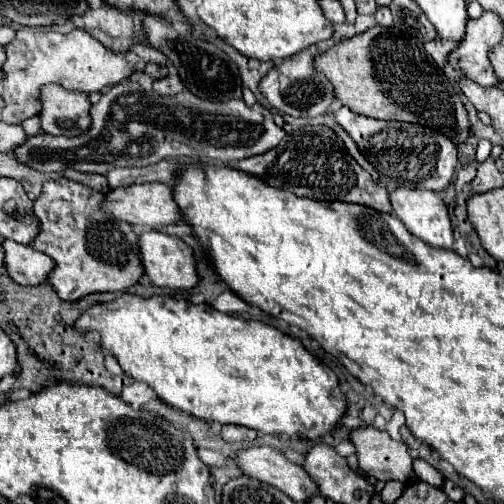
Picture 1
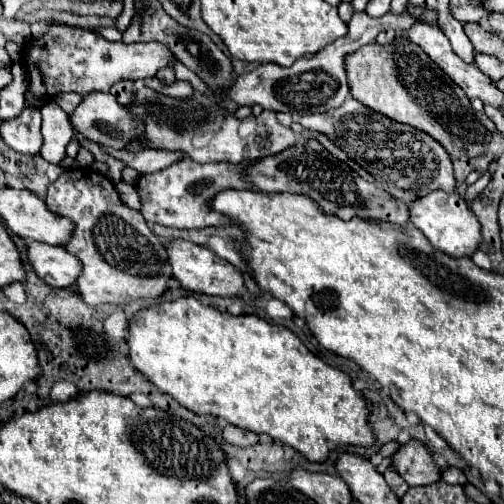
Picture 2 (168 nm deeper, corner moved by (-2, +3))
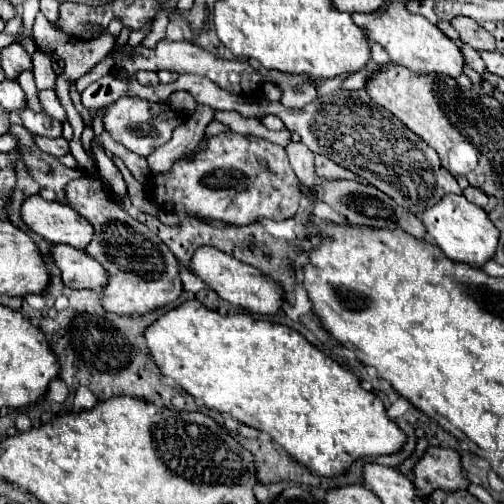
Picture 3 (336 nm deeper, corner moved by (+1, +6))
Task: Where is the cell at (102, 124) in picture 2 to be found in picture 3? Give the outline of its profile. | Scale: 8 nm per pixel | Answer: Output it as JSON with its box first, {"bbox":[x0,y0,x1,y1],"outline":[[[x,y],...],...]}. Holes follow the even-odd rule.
{"bbox":[105,98,185,156],"outline":[[[119,98],[111,106],[107,106],[105,114],[105,130],[115,138],[115,142],[123,144],[127,150],[139,154],[139,156],[149,156],[151,150],[163,146],[169,142],[173,130],[185,122],[185,114],[177,114],[173,106],[167,102],[147,102],[143,98]]]}

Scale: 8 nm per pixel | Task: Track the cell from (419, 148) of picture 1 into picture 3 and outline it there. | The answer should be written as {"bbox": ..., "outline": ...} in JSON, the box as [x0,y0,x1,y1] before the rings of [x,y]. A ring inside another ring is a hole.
{"bbox":[169,74,461,216],"outline":[[[181,74],[173,84],[169,84],[169,88],[171,92],[189,92],[201,106],[235,110],[245,118],[259,118],[267,114],[279,116],[285,128],[297,132],[311,152],[323,154],[335,164],[365,178],[371,186],[377,186],[377,190],[391,196],[399,206],[415,216],[425,212],[429,206],[435,206],[445,194],[461,194],[457,180],[441,166],[437,152],[429,148],[421,138],[417,138],[409,128],[405,128],[405,124],[397,120],[389,110],[369,102],[365,90],[337,90],[329,96],[313,100],[301,110],[291,110],[281,106],[279,102],[261,102],[231,94],[209,78],[197,78],[191,74]]]}

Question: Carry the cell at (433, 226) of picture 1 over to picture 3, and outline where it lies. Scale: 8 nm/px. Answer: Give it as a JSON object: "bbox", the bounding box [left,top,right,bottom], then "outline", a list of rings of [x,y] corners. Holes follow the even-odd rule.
{"bbox":[421,194,499,266],"outline":[[[447,194],[445,198],[441,198],[441,202],[425,210],[421,214],[421,220],[427,228],[427,234],[435,238],[437,246],[453,262],[465,262],[469,266],[483,266],[495,256],[495,250],[499,244],[499,230],[491,222],[487,212],[479,208],[477,204],[469,202],[465,196]]]}

